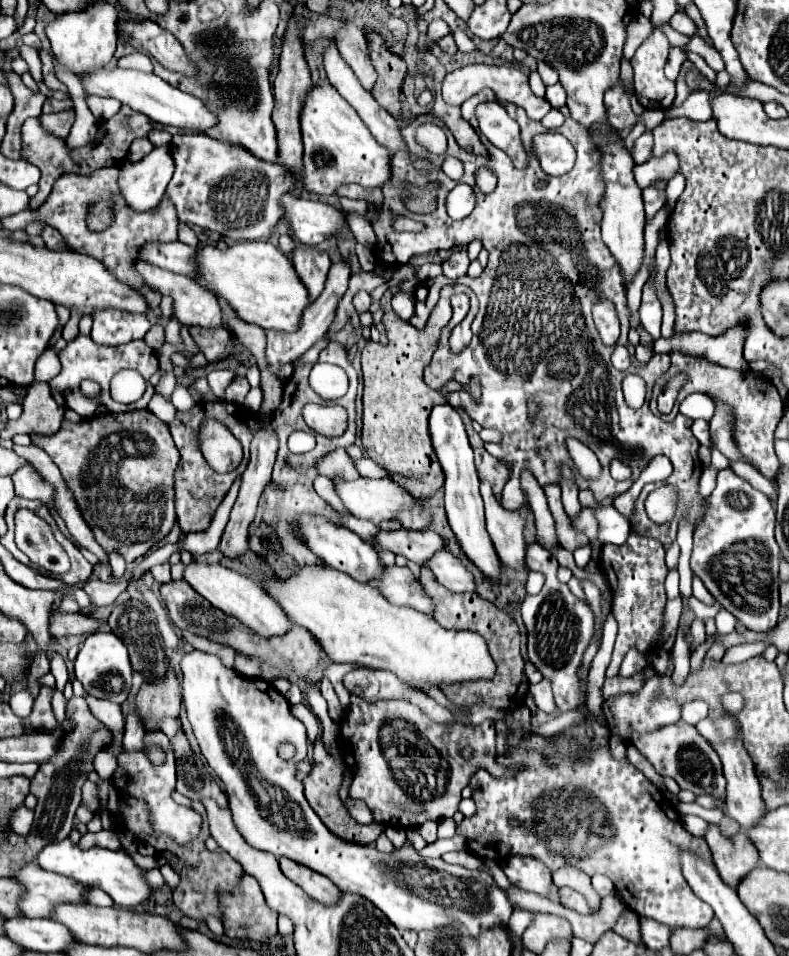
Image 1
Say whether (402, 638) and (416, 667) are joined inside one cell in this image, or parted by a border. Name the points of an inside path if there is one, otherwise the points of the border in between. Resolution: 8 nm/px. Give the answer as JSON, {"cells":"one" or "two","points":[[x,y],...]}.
{"cells":"one","points":[[416,653]]}

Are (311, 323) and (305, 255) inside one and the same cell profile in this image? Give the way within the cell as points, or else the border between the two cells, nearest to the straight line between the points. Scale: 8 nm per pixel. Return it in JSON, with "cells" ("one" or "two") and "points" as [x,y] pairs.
{"cells":"two","points":[[312,302],[316,300],[316,298],[318,298],[318,296],[322,293],[322,290],[324,290],[326,280],[331,265],[333,263]]}

